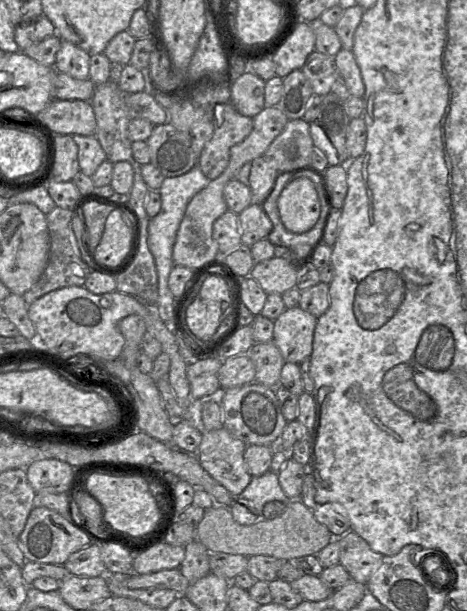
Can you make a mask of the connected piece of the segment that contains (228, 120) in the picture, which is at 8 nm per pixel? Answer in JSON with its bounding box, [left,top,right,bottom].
[197,102,253,180]

